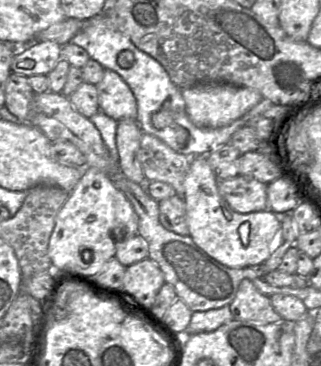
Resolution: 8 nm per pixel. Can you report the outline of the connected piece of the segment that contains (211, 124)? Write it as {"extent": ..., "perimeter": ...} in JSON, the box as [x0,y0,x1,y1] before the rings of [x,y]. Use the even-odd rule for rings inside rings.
{"extent":[181,84,263,129],"perimeter":[[[197,84],[181,90],[189,120],[199,128],[216,129],[241,118],[260,103],[263,96],[255,89],[231,84]]]}

